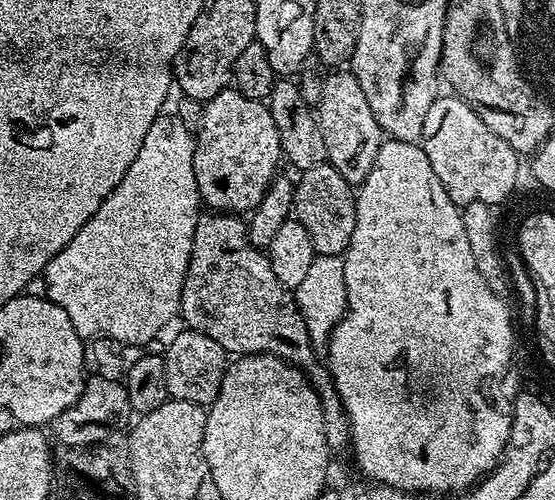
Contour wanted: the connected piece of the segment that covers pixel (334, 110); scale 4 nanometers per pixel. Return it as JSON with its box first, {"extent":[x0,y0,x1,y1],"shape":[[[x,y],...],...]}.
{"extent":[317,69,385,185],"shape":[[[335,69],[326,76],[323,95],[317,102],[317,118],[321,137],[325,140],[327,162],[347,183],[362,185],[373,169],[373,161],[377,161],[385,136],[381,125],[377,125],[377,117],[373,117],[373,109],[369,109],[365,92],[350,70]]]}

